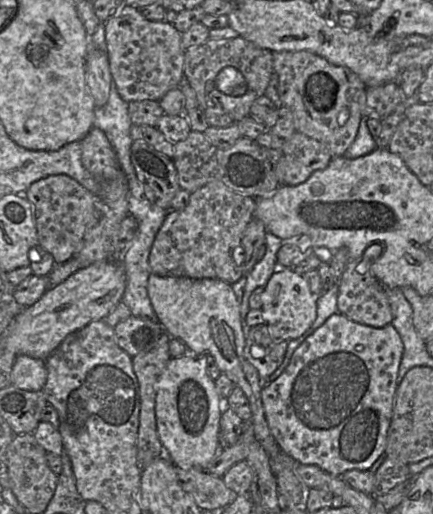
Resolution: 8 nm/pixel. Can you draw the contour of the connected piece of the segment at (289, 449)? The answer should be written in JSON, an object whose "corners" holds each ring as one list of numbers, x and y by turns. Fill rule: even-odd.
{"corners":[[340,312,332,314,313,331,294,351,288,366,282,374,261,390,262,404,268,427,280,449,296,461,305,465,315,465,333,476,340,476,348,470,369,470,380,455,385,453,387,434,394,412,395,395,398,389,397,377,403,355,404,345,393,325,375,328,350,320]]}

